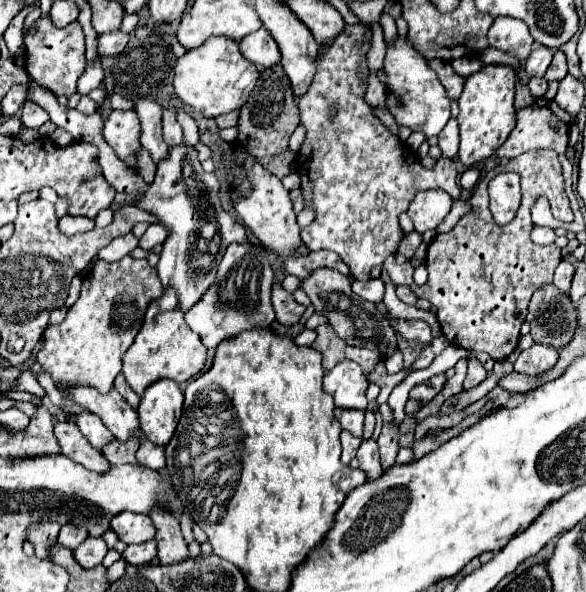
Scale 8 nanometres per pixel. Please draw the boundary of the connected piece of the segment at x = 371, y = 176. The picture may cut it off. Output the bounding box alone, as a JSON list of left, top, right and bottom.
[296,25,460,281]

